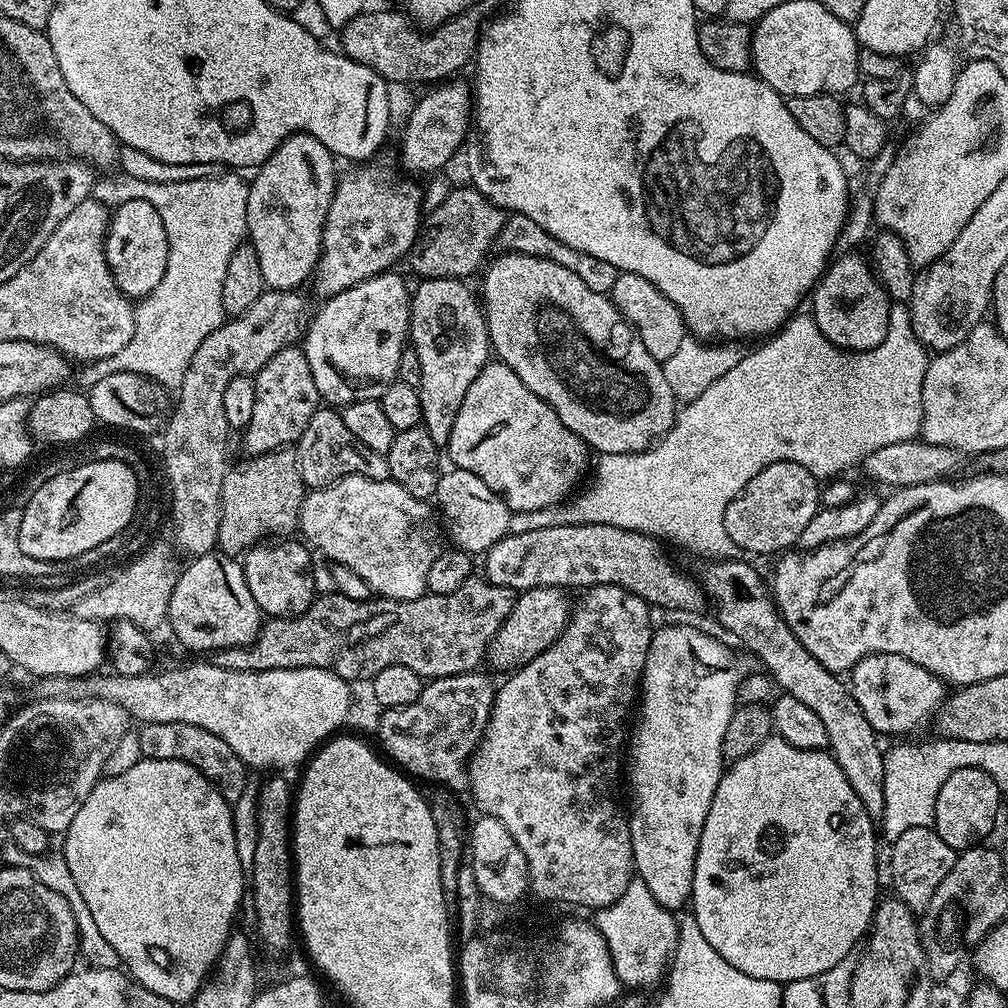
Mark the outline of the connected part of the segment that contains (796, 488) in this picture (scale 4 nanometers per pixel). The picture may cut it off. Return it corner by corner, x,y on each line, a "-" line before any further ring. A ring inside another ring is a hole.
779,460
770,466
766,466
728,503
724,511
724,529
731,540
740,548
741,553
757,552
760,556
768,556
771,552
783,553
793,546
799,545
802,530
806,530
810,518
821,509
820,491
821,485
817,477
806,470
806,466
798,466
794,462

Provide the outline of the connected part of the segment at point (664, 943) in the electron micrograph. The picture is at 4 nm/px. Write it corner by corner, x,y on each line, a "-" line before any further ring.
633,878
630,886
626,886
622,898
618,898
618,902
599,909
595,913
594,923
606,942
612,965
618,974
621,985
628,987
629,984
632,987
629,989
644,990
640,988
648,988
651,984
656,983
659,985
665,979
675,950
677,917
669,909
664,908
658,902
654,902
654,894
650,894
646,882
642,882
639,878

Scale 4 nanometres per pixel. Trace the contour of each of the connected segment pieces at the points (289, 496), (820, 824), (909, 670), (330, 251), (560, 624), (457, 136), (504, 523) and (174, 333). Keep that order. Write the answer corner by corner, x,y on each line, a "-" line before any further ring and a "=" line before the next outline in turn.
295,447
278,448
260,456
248,456
241,464
233,463
222,482
216,538
219,551
243,554
269,538
284,538
295,533
305,495
=
773,734
750,750
750,754
731,761
718,782
718,790
714,790
714,802
710,802
710,814
706,814
706,826
702,826
702,838
698,842
690,912
696,916
706,942
710,942
714,950
718,950
718,954
742,974
751,978
766,978
781,986
802,978
814,978
814,974
826,974
826,970
838,966
838,962
849,959
872,928
878,903
876,891
880,888
880,876
876,873
876,836
878,840
873,820
866,814
864,804
858,802
858,794
850,790
850,782
846,782
846,774
842,774
831,752
802,750
=
870,654
862,658
852,668
850,687
858,706
862,706
862,714
866,714
866,722
878,734
885,732
888,736
900,736
927,720
929,723
946,699
944,681
910,662
910,658
902,658
902,654
=
368,162
363,166
356,166
349,176
339,177
336,193
330,202
330,210
326,214
322,246
320,247
320,261
316,264
314,284
320,298
327,298
334,294
342,294
342,290
352,288
371,276
389,271
400,259
411,253
421,231
422,212
420,216
420,188
415,179
396,180
396,176
388,168
383,168
377,162
=
531,588
512,601
510,614
502,622
498,634
488,644
487,663
496,668
515,670
528,664
546,650
562,634
570,615
569,593
563,588
=
460,78
437,83
425,92
428,93
413,106
400,136
400,164
408,174
436,172
446,167
465,147
468,129
472,126
474,92
=
455,466
441,471
440,481
436,487
435,503
438,505
438,516
442,521
443,531
453,545
469,554
483,554
507,536
509,511
506,502
482,478
470,474
=
120,174
117,180
104,180
104,178
97,179
96,183
92,185
91,199
98,200
102,204
111,205
113,202
121,200
145,200
150,202
150,206
154,206
154,210
158,210
158,218
162,218
162,226
166,226
166,242
168,243
168,257
166,258
166,270
162,274
162,282
158,282
158,286
154,286
154,290
149,296
143,297
135,305
134,311
136,317
134,318
134,338
130,338
130,342
126,342
126,346
122,350
118,350
116,356
104,358
96,361
91,361
83,368
77,378
75,375
75,383
84,390
90,389
95,383
110,377
116,373
137,373
139,376
147,376
148,379
156,381
157,384
163,384
165,389
176,390
179,389
182,378
186,374
186,366
190,366
190,358
194,358
194,350
198,350
198,346
202,346
202,342
206,342
206,338
210,338
210,334
214,334
214,330
218,330
224,324
226,313
222,306
222,278
226,278
226,265
230,263
230,256
234,254
234,250
239,244
245,243
248,227
246,226
246,202
248,201
248,189
250,187
247,179
243,180
243,175
240,174
224,174
228,176
219,176
213,174
206,178
196,178
194,180
187,180
186,182
146,182
146,178
134,178
127,174

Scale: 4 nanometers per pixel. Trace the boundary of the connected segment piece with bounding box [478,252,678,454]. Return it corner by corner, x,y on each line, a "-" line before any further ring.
504,252
492,265
490,264
483,269
484,281
481,282
480,288
478,287
478,292
482,297
484,321
488,323
488,342
491,351
500,355
497,356
499,363
510,366
510,370
514,370
514,374
518,374
518,378
522,378
522,382
526,382
526,386
530,386
530,390
538,394
538,398
545,400
554,410
554,414
558,414
564,425
574,430
574,434
578,434
578,438
582,438
593,453
645,452
656,441
663,440
664,435
672,428
672,423
676,421
676,395
670,390
670,382
666,382
663,363
656,360
654,354
650,354
650,350
646,350
642,338
632,329
632,323
612,305
611,299
605,293
590,290
590,286
586,286
586,282
582,282
582,278
574,274
574,270
566,270
566,266
558,266
558,262
550,262
546,258
527,256
521,252

